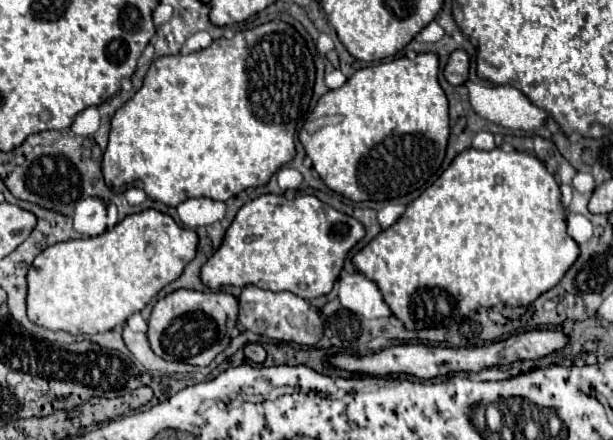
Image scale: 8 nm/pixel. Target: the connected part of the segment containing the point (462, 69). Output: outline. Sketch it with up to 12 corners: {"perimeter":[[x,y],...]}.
{"perimeter":[[462,49],[450,55],[444,77],[452,85],[468,81],[470,55]]}

